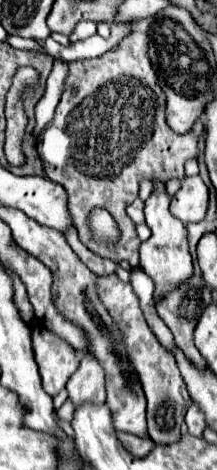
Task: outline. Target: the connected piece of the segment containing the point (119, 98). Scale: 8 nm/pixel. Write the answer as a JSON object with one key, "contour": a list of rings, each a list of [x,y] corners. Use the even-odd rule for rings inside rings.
{"contour":[[[135,30],[119,42],[115,50],[105,52],[99,58],[69,62],[69,78],[65,92],[55,108],[55,118],[51,126],[39,134],[37,152],[43,160],[49,180],[59,182],[69,194],[69,210],[79,230],[81,242],[95,254],[109,258],[113,262],[127,260],[131,268],[139,266],[139,244],[135,224],[127,216],[125,208],[139,196],[141,178],[183,178],[183,166],[189,158],[197,158],[197,140],[201,134],[175,134],[165,120],[165,94],[159,86],[159,78],[147,56],[149,34]],[[93,208],[105,208],[117,222],[119,240],[116,243],[93,244],[89,230],[89,214]]]}

